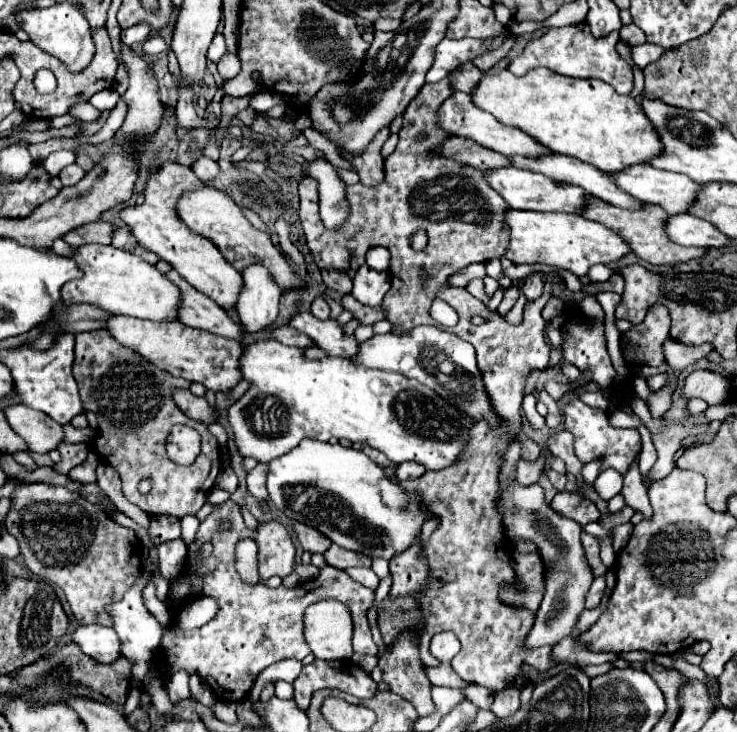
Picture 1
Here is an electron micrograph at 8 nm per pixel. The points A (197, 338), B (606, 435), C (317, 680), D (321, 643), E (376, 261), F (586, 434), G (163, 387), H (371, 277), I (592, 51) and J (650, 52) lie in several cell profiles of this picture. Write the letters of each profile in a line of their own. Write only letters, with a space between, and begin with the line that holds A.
A
B F
C
D
E
G
H
I
J

